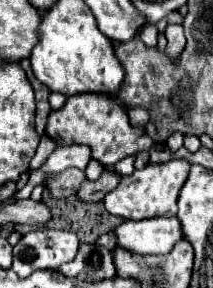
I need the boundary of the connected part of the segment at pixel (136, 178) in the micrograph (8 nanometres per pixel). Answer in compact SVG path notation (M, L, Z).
M169 160L163 164L147 164L143 170L135 170L131 176L121 178L121 182L105 196L103 204L105 210L113 216L121 216L125 220L145 220L145 218L157 218L157 216L175 216L177 214L177 196L183 188L183 182L187 180L187 166L191 166L185 160Z

